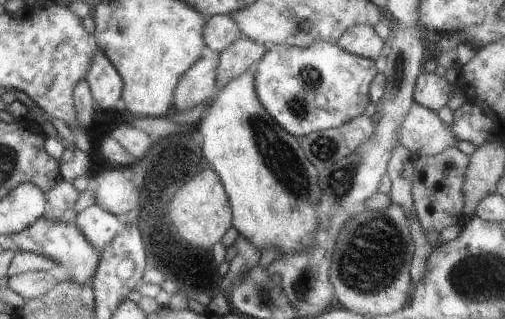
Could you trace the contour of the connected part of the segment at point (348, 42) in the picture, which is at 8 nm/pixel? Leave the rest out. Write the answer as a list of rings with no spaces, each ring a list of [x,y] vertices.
[[[359,24],[353,27],[350,27],[347,31],[344,31],[344,34],[337,40],[337,43],[348,53],[356,53],[361,57],[366,57],[372,60],[377,60],[381,56],[381,51],[383,45],[388,43],[389,40],[383,40],[378,36],[373,26]]]

